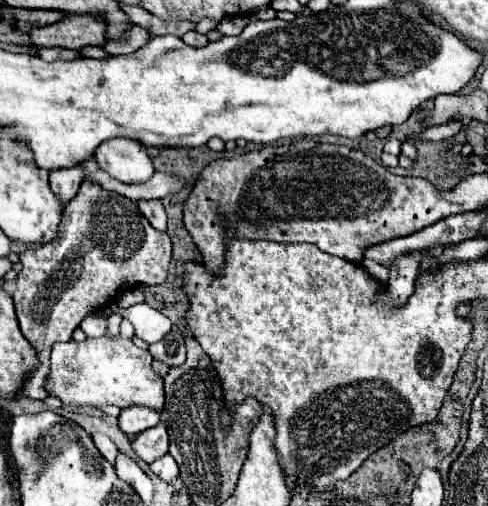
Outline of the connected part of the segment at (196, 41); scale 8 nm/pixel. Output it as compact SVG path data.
M188 31L188 33L182 37L182 41L184 41L186 45L192 45L192 47L204 47L204 45L210 43L206 35L200 35L200 33L196 33L196 31Z

